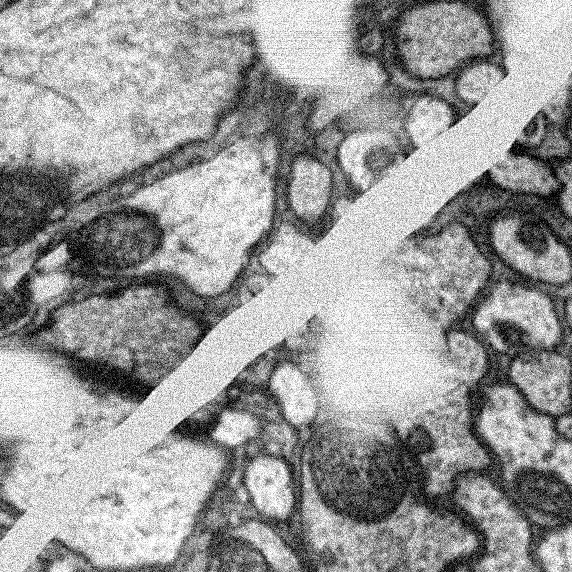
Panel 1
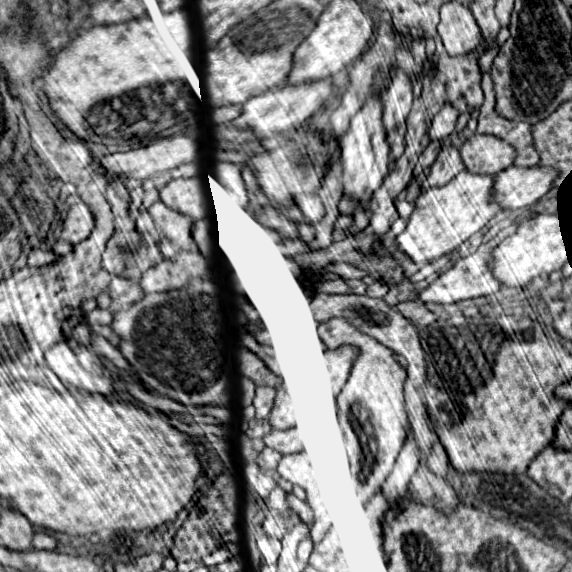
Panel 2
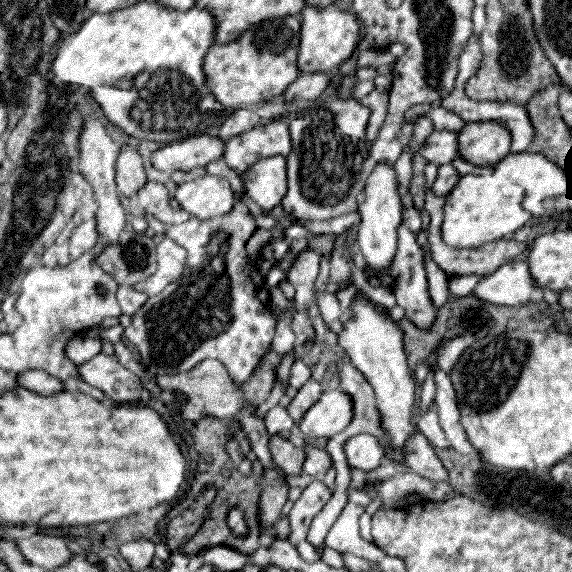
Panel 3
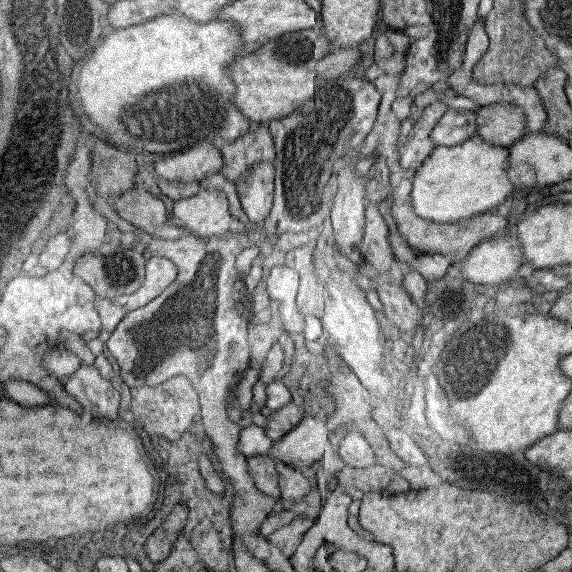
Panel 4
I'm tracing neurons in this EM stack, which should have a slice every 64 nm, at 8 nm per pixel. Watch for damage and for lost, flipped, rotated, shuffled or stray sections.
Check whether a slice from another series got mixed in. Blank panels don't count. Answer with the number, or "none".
1

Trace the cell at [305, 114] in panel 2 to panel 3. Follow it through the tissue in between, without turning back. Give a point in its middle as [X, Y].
[309, 87]

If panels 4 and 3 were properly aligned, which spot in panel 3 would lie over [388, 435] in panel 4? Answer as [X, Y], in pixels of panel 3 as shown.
[401, 444]

